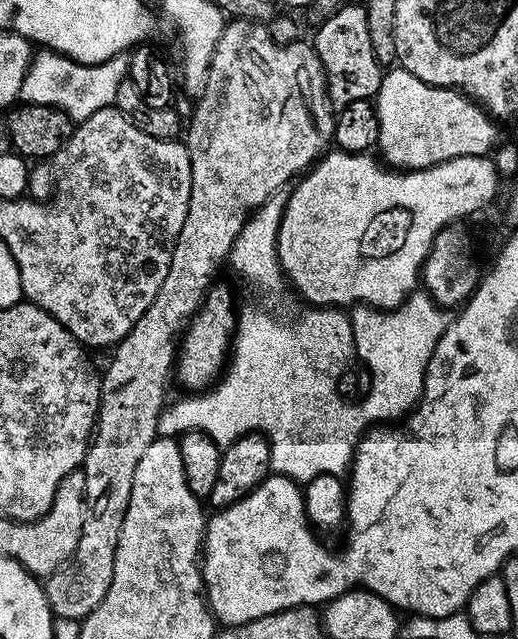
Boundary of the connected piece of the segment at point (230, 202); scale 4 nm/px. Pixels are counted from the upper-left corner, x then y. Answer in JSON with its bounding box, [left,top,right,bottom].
[44,18,336,621]

